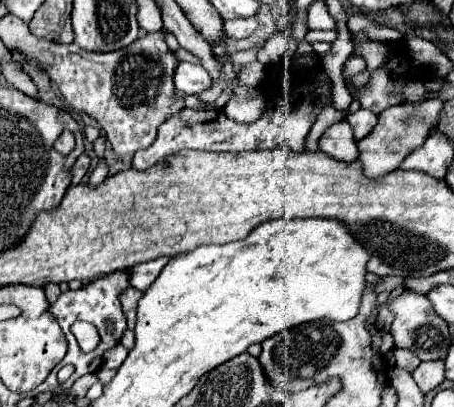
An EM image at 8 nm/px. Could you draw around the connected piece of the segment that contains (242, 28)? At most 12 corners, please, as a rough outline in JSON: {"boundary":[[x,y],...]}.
{"boundary":[[257,17],[225,21],[227,37],[247,38],[259,28]]}

